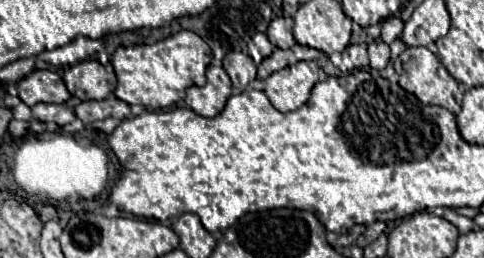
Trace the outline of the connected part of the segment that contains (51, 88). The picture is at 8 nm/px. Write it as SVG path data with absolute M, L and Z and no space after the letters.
M37 69L17 81L17 91L19 99L29 107L37 103L65 103L71 97L63 79L49 69Z

